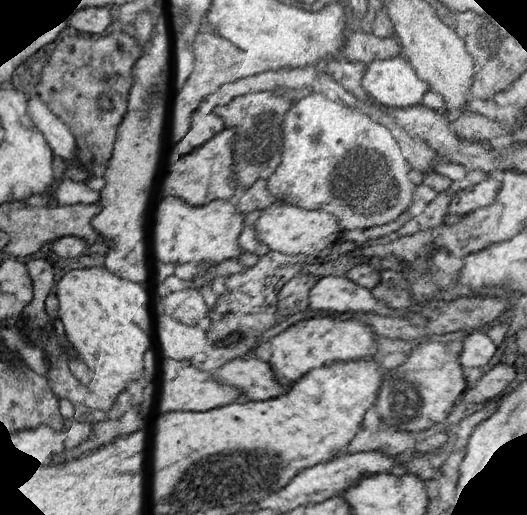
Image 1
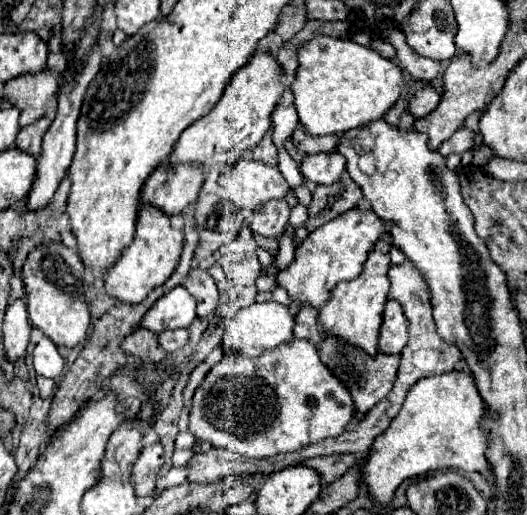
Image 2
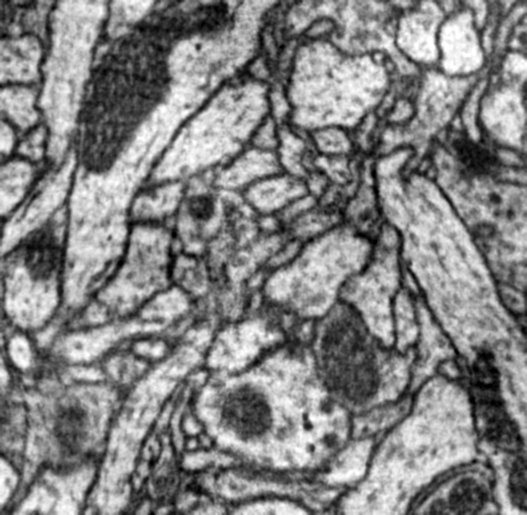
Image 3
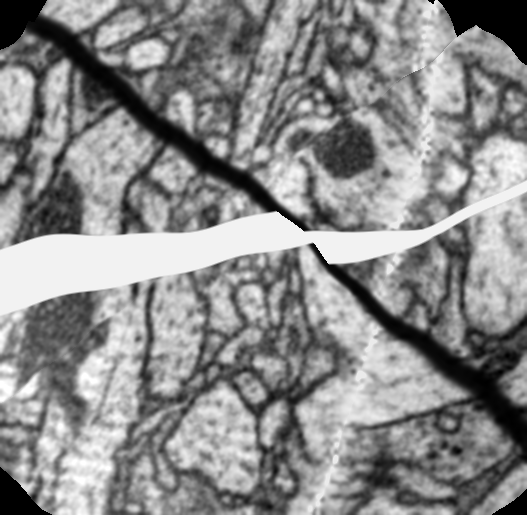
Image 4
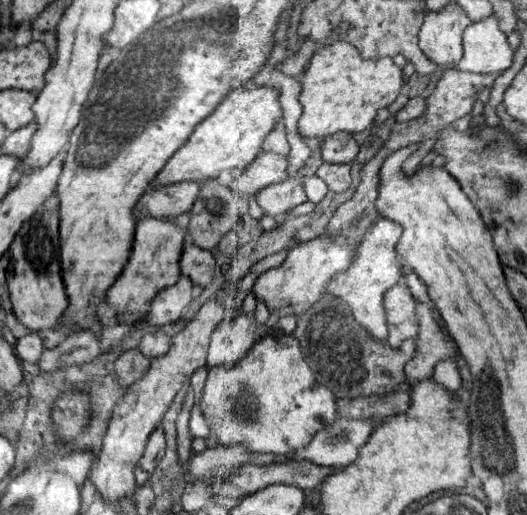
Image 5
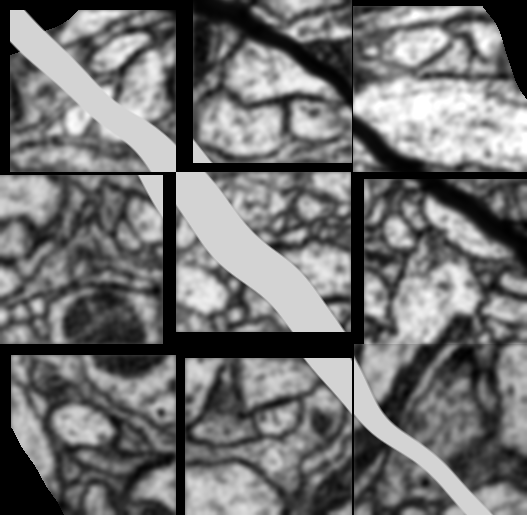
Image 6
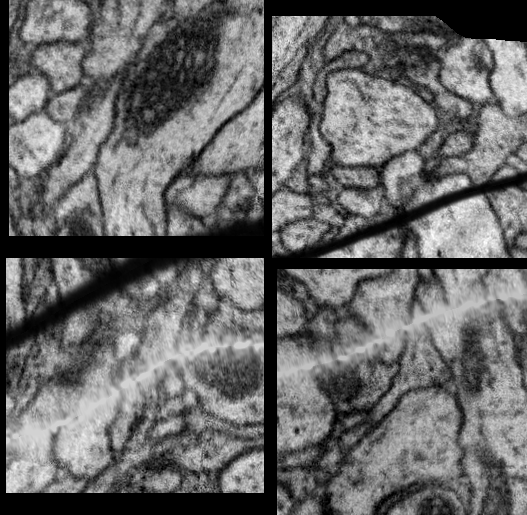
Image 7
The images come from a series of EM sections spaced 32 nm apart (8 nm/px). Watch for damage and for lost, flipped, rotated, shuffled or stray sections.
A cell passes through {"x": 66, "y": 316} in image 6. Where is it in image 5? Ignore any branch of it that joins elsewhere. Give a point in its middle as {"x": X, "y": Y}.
{"x": 269, "y": 400}

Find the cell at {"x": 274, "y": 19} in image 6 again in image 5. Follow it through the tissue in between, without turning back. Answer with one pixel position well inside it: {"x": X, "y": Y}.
{"x": 16, "y": 143}

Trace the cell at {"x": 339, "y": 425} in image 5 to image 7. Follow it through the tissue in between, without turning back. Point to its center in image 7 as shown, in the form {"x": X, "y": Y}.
{"x": 330, "y": 460}

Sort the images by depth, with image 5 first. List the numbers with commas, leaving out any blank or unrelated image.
5, 3, 4, 7, 1, 2, 6

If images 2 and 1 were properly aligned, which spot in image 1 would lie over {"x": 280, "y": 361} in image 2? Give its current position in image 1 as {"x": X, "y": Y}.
{"x": 304, "y": 190}

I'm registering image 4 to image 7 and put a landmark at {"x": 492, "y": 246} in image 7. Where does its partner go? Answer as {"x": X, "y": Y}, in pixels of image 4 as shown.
{"x": 428, "y": 398}

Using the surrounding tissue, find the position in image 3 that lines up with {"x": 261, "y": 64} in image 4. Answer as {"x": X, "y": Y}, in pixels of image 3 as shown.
{"x": 124, "y": 426}

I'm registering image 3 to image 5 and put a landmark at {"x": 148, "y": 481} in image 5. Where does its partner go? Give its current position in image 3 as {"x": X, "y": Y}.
{"x": 144, "y": 484}

